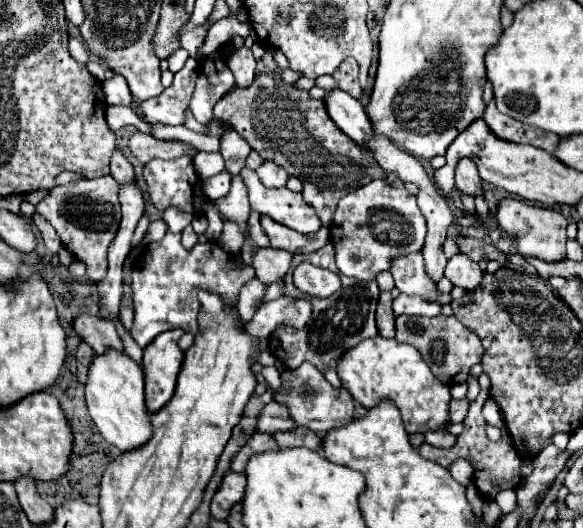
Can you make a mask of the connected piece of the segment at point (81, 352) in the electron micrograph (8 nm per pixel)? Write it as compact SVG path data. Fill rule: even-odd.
M79 343L75 359L77 359L77 379L79 379L81 383L87 381L87 379L85 379L85 377L87 377L87 365L91 363L91 357L93 357L91 347L89 347L87 343Z

